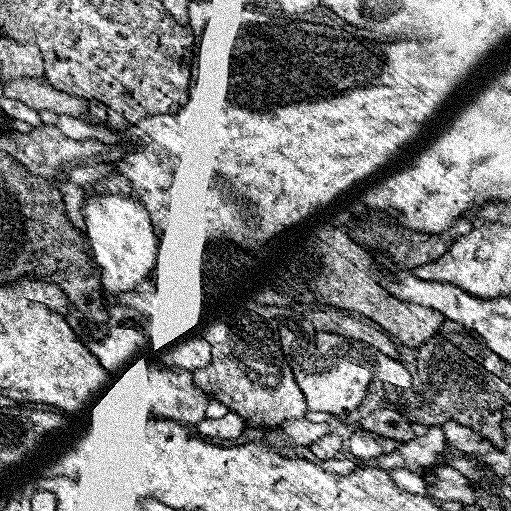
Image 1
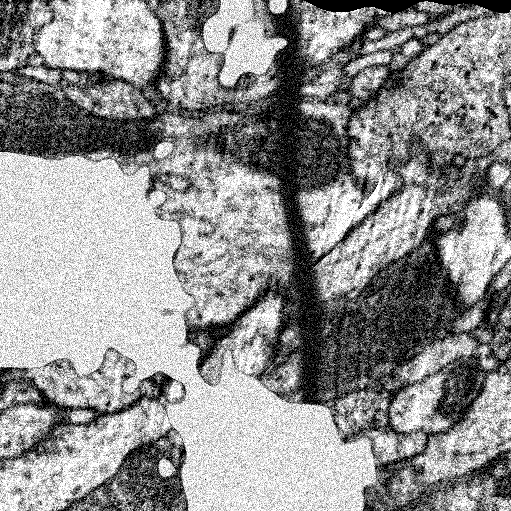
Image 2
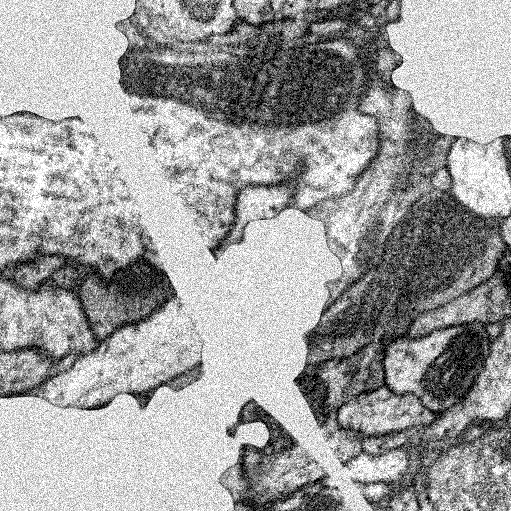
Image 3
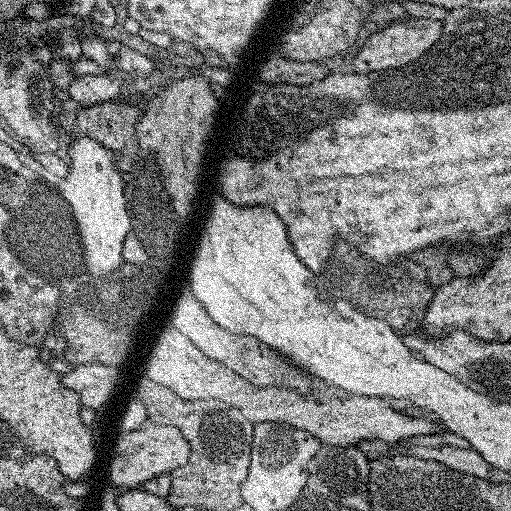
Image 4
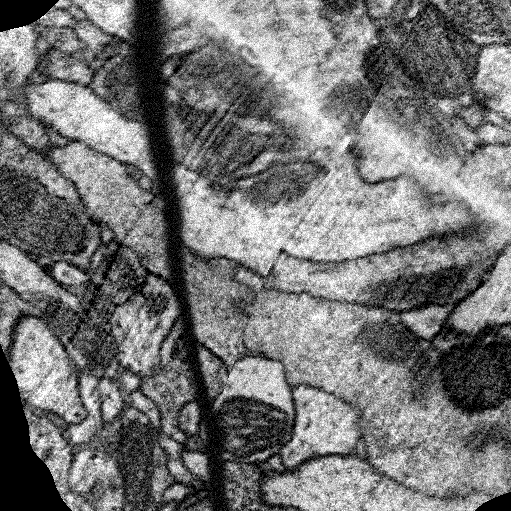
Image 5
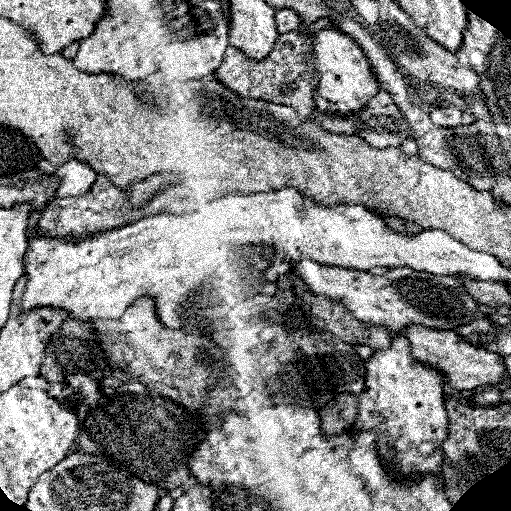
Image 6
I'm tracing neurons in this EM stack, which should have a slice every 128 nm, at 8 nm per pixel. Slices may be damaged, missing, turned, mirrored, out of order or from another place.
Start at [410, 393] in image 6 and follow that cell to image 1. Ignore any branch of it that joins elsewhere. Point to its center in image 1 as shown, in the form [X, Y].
[492, 263]

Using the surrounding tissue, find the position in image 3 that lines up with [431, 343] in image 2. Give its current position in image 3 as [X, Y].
[440, 305]

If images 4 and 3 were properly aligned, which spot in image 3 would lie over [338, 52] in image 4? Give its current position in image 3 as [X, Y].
[154, 29]

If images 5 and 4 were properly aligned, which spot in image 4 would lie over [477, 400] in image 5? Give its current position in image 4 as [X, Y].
[40, 242]

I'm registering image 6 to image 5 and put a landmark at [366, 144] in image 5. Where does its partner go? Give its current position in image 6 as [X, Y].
[176, 323]

